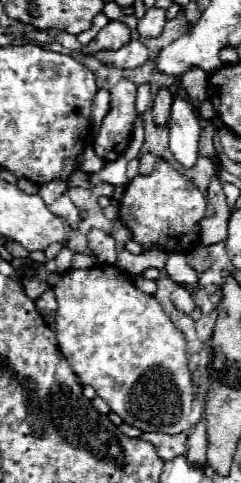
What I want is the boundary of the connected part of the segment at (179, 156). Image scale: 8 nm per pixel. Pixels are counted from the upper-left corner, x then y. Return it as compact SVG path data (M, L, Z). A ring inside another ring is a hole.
M181 97L173 101L169 119L169 149L173 157L185 167L193 167L199 157L199 117L193 105Z

